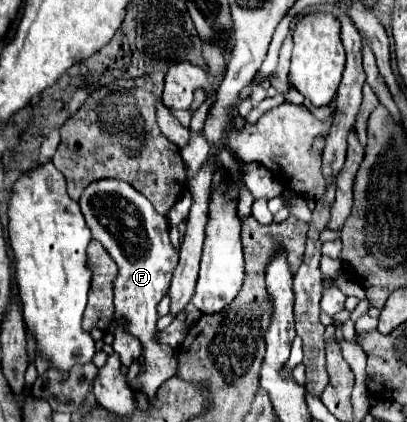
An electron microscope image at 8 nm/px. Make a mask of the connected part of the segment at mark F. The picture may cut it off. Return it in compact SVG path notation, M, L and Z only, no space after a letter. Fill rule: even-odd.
M100 179L90 183L78 203L86 225L92 231L92 237L106 247L120 269L114 289L116 311L106 331L116 333L118 327L124 327L124 331L142 341L146 373L140 373L130 387L134 391L142 389L146 395L154 397L158 387L178 371L178 355L175 350L154 341L154 323L158 321L156 305L168 293L172 271L178 263L178 253L168 239L166 217L160 215L152 203L140 195L140 191L118 179Z

